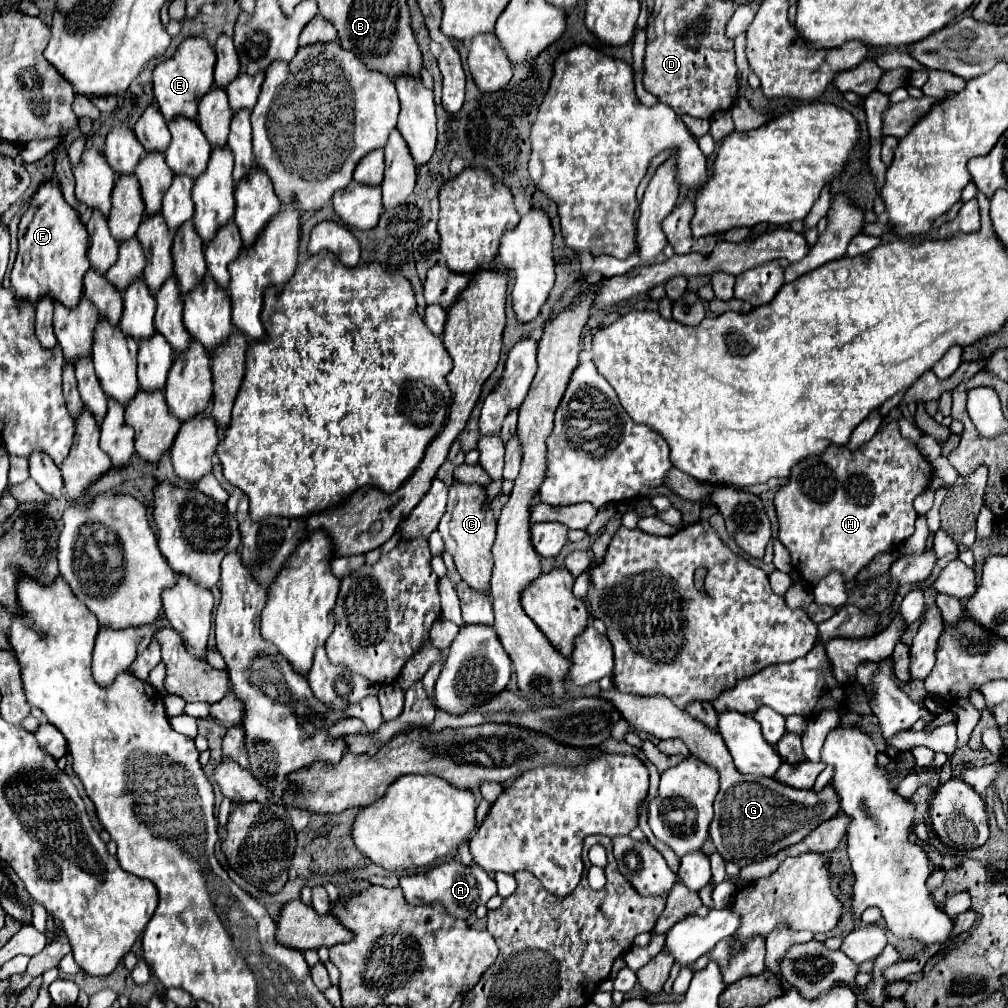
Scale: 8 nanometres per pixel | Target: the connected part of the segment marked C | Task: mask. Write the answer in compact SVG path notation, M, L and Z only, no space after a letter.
M452 484L448 506L438 524L438 532L444 540L446 552L452 554L462 580L476 592L488 592L494 568L492 544L496 538L496 518L492 508L486 504L484 488L476 484Z

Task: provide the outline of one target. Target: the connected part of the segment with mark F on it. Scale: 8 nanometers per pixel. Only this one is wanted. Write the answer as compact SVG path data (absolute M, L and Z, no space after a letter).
M46 182L32 196L28 212L22 216L18 230L18 256L12 268L14 294L22 302L36 304L44 296L60 302L66 308L76 308L82 300L82 278L88 272L86 264L88 232L78 212L64 202L58 184Z

